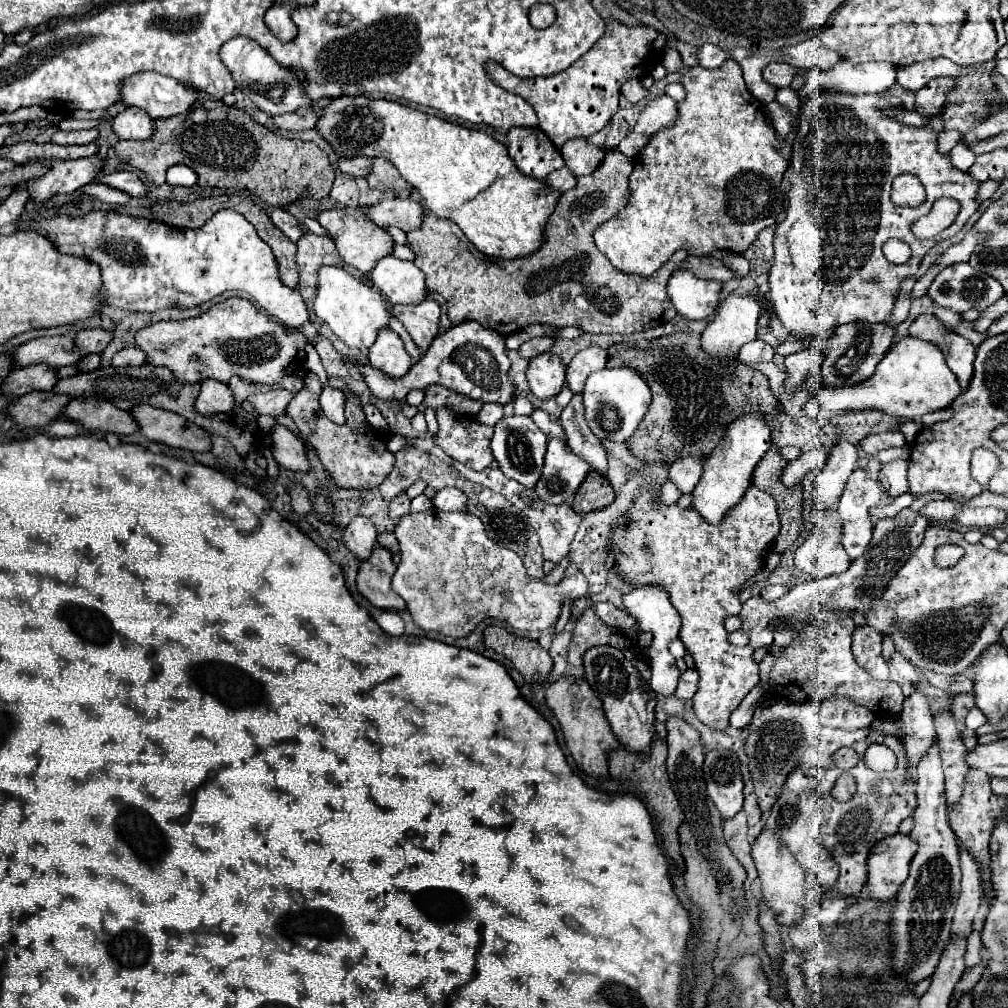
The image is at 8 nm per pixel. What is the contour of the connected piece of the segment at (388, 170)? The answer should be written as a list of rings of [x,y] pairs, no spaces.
[[[374,158],[372,160],[372,170],[366,176],[368,184],[372,188],[378,190],[392,190],[392,192],[400,192],[406,188],[412,188],[408,182],[404,182],[404,178],[400,176],[400,172],[384,158]]]

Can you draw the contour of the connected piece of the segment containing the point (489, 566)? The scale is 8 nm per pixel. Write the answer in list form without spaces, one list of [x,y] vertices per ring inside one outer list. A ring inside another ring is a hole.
[[[434,508],[434,512],[428,510],[420,514],[408,514],[398,520],[394,534],[400,542],[402,562],[398,564],[392,578],[392,588],[404,598],[416,626],[426,632],[442,632],[444,636],[464,638],[486,618],[496,618],[520,632],[544,632],[558,622],[562,604],[566,600],[576,600],[588,596],[590,592],[590,584],[582,572],[566,576],[558,584],[546,584],[542,580],[530,578],[522,558],[510,548],[488,538],[482,520],[470,512],[442,512]]]

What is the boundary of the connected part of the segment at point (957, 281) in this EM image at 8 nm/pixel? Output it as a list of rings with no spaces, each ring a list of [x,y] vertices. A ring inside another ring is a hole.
[[[962,262],[944,268],[932,282],[928,296],[938,306],[962,314],[972,308],[986,310],[1004,296],[1004,290],[1000,282]]]

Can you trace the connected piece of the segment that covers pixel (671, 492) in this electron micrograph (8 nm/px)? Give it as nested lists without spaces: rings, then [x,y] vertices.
[[[667,481],[662,485],[661,503],[665,506],[675,504],[681,496],[680,491],[676,488],[675,484]]]

